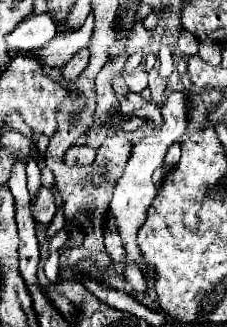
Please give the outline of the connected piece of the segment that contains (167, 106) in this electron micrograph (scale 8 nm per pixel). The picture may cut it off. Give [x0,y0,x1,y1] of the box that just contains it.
[111,91,189,277]

